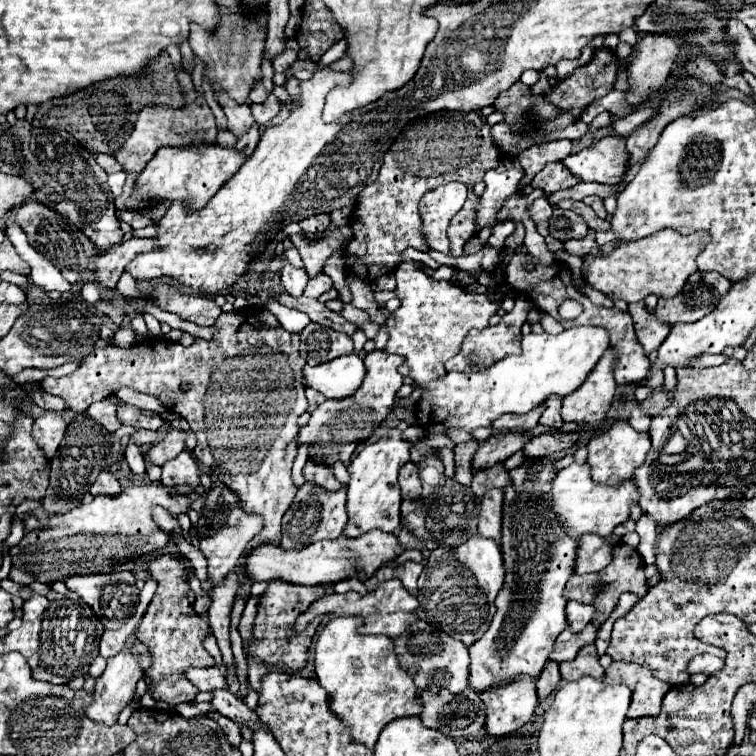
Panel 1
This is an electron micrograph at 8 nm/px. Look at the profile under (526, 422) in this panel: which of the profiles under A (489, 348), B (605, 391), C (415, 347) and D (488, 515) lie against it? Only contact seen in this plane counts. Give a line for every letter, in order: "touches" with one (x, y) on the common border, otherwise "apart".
A: apart
B: apart
C: apart
D: apart

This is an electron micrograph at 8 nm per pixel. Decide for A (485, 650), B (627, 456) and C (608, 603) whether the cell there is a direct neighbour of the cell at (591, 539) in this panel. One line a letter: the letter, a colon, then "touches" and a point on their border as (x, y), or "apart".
A: touches (577, 555)
B: apart
C: touches (609, 562)

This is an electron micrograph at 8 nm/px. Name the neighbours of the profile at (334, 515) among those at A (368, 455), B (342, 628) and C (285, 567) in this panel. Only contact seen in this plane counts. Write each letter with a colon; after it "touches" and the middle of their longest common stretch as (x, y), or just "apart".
A: touches (346, 509)
B: apart
C: touches (310, 543)

